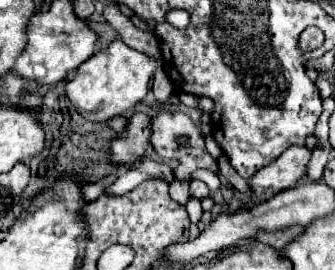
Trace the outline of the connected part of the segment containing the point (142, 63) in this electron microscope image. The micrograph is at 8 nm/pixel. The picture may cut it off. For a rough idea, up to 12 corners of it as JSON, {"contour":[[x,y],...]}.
{"contour":[[115,40],[65,84],[83,118],[127,116],[159,60]]}

